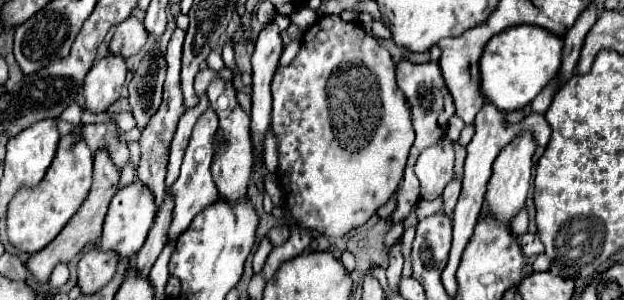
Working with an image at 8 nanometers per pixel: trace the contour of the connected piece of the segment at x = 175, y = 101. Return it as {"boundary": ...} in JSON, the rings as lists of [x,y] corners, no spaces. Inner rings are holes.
{"boundary":[[[180,27],[174,29],[170,43],[168,43],[168,51],[166,51],[166,63],[168,63],[168,75],[164,81],[164,101],[160,105],[160,109],[154,113],[152,117],[152,125],[144,127],[142,135],[140,135],[140,165],[138,165],[138,179],[144,181],[144,185],[148,185],[156,197],[156,207],[162,205],[164,199],[164,179],[166,179],[166,167],[168,167],[168,155],[170,155],[170,143],[174,139],[176,127],[180,117],[186,111],[184,105],[184,95],[180,89],[180,55],[182,55],[182,41],[184,41],[184,31]]]}

